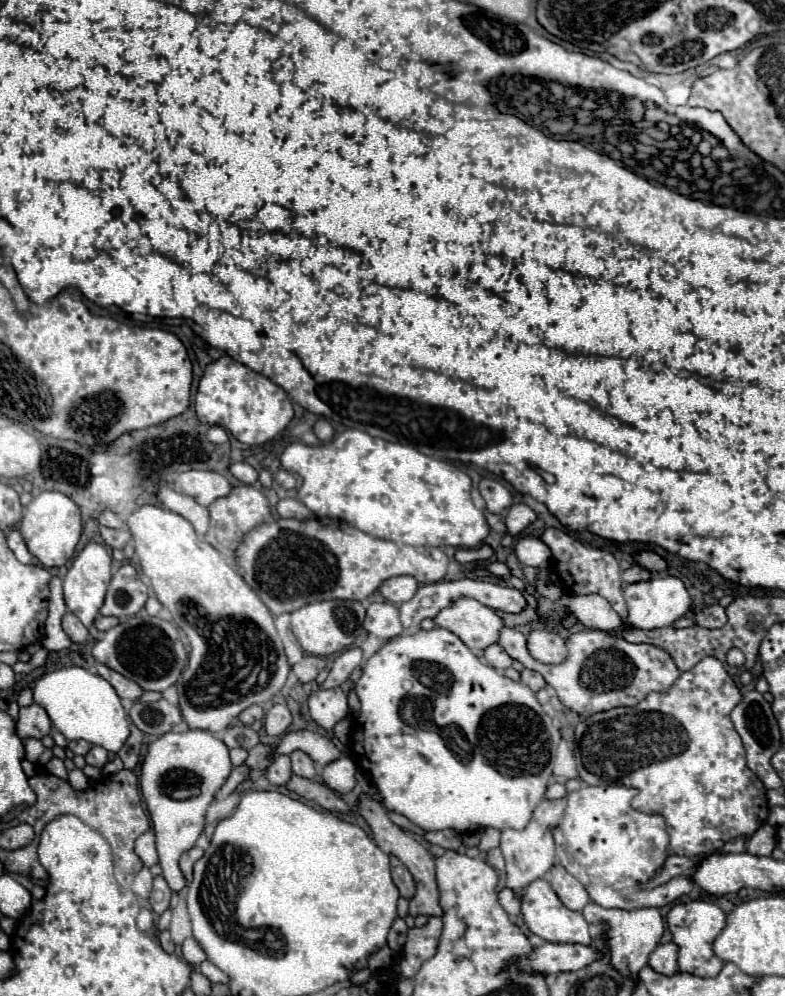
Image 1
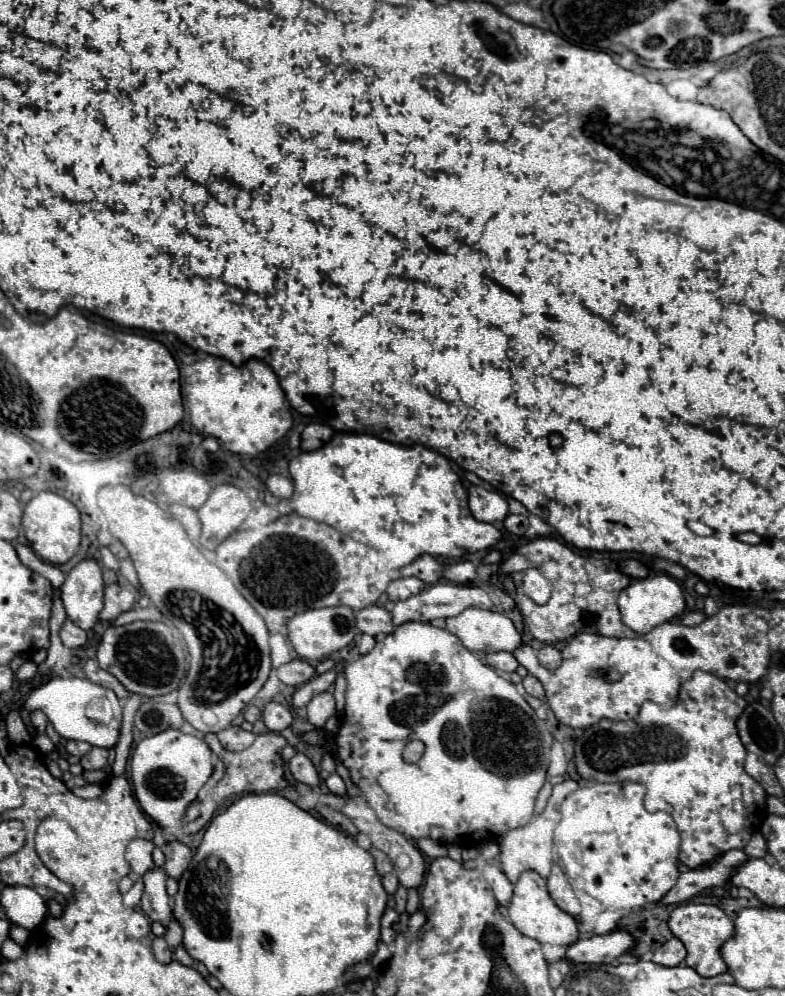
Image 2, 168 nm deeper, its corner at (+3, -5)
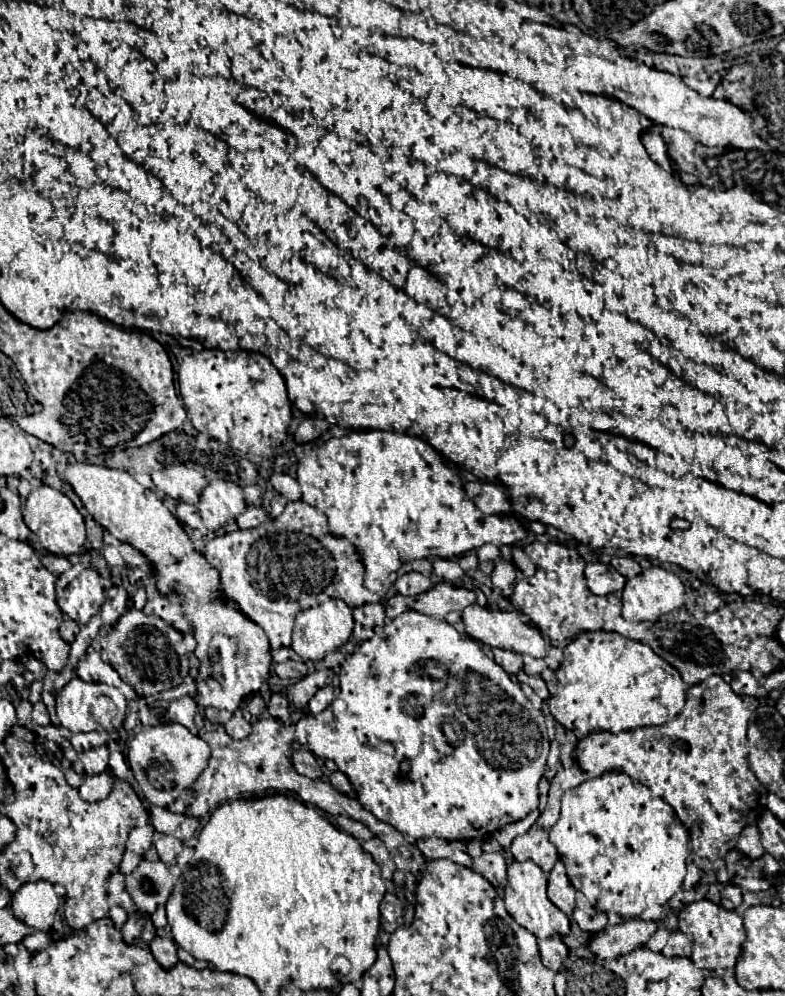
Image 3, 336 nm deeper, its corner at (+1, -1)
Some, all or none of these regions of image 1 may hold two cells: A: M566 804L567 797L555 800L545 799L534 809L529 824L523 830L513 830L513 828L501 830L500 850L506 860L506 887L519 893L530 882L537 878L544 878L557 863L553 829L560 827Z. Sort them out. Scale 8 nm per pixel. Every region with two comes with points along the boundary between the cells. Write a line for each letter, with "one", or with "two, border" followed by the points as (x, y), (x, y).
A: one

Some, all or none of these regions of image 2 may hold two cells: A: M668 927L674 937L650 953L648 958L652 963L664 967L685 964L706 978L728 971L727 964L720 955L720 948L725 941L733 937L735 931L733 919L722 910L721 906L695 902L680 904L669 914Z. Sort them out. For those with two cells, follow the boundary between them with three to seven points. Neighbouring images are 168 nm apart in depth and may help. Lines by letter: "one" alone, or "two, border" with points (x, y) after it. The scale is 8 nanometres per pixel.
A: two, border (674, 937), (683, 945), (686, 951), (684, 963)

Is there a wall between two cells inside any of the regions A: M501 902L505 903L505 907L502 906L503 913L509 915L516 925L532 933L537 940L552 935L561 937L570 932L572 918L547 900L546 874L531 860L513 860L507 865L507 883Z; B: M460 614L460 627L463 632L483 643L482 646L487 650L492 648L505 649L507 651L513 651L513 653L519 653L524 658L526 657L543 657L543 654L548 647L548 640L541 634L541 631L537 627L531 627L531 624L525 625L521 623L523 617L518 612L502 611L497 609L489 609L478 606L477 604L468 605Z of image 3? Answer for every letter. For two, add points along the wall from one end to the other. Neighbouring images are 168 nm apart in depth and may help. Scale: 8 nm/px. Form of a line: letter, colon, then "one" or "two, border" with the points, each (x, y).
A: one
B: one

